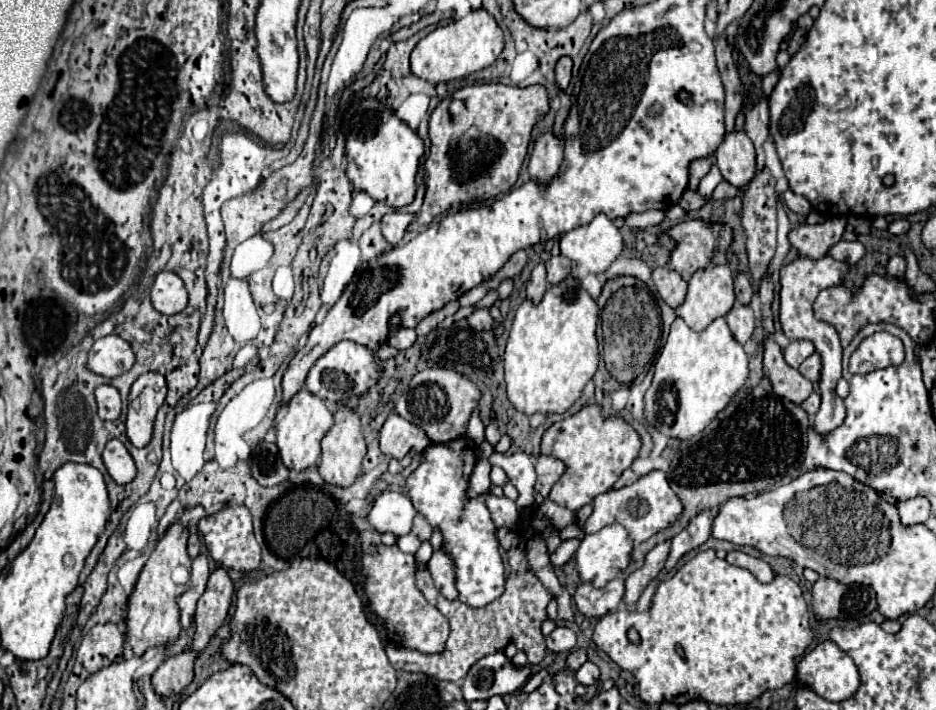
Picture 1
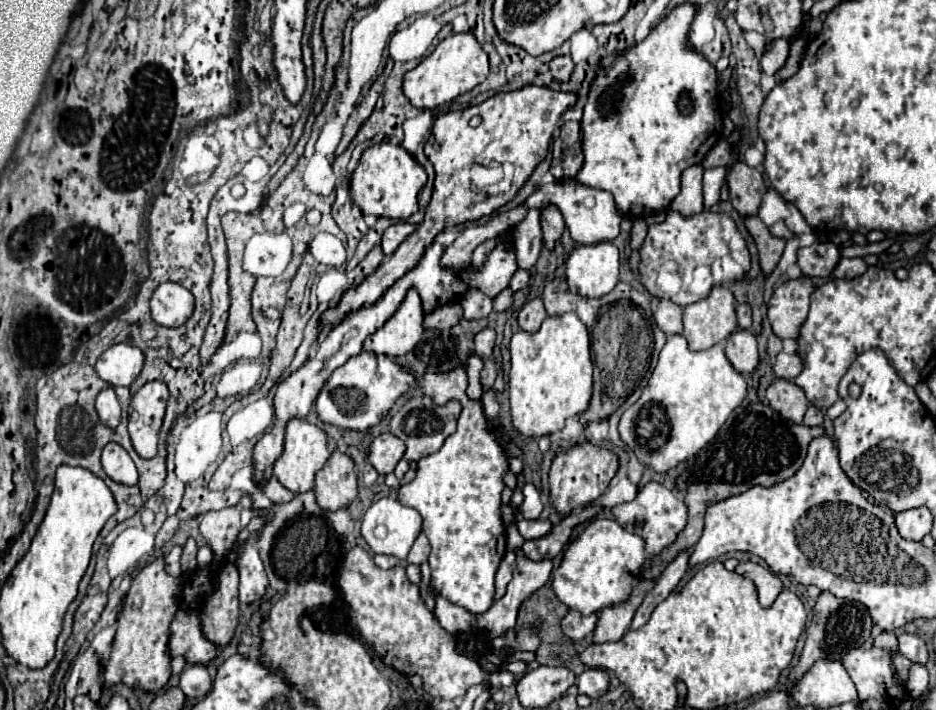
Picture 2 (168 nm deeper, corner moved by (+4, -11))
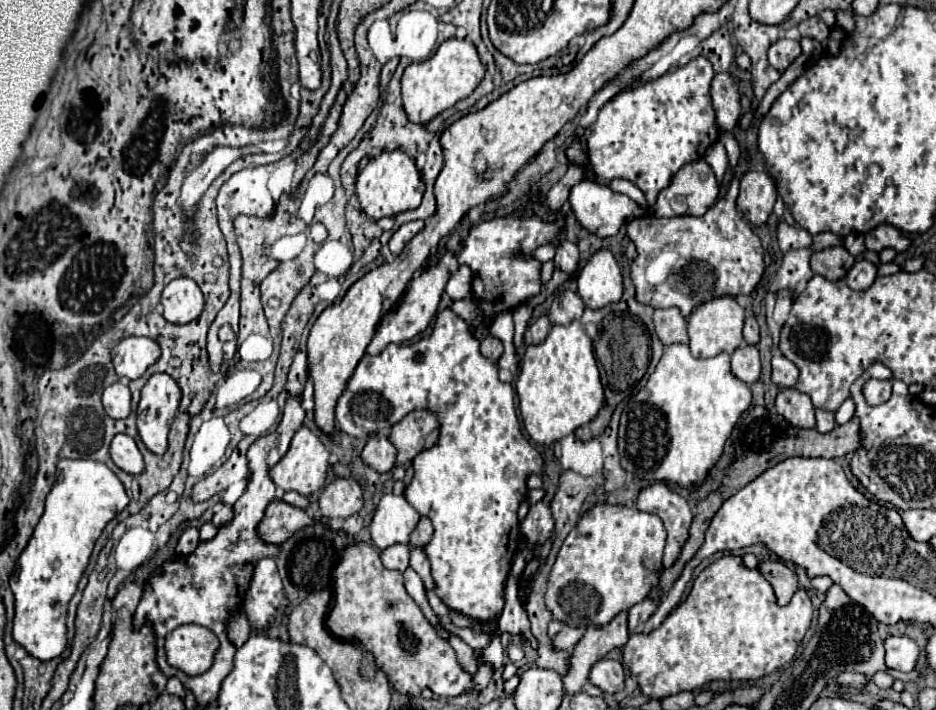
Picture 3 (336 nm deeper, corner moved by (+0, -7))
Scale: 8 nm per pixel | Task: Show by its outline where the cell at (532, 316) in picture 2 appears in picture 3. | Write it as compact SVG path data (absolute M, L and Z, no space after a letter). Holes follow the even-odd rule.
M542 314L534 324L530 324L528 326L528 330L524 332L524 342L526 344L540 344L544 338L546 338L546 334L550 332L550 328L552 328L552 324L550 324L550 320L548 320L548 314Z

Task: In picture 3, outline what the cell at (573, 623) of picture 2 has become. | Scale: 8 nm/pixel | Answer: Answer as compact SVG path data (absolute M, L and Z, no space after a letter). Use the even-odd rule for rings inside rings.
M552 620L550 626L548 626L548 636L554 644L554 648L558 650L574 650L574 646L578 644L578 640L582 638L586 630L582 630L582 626L566 626L564 622L558 622L558 620Z

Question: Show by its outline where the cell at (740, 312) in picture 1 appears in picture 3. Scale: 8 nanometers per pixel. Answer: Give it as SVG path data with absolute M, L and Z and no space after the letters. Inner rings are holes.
M740 344L738 350L732 352L732 372L744 380L746 384L752 384L760 376L760 354L756 346Z

